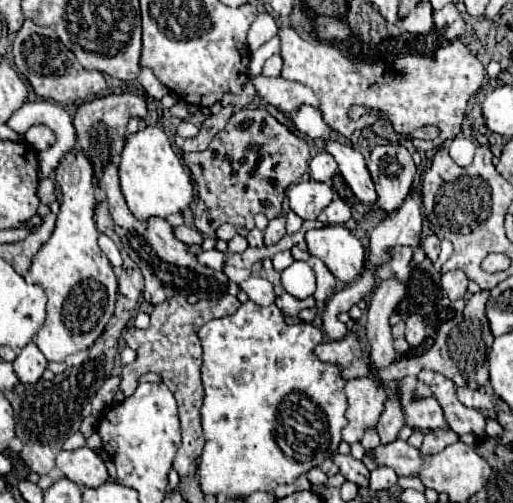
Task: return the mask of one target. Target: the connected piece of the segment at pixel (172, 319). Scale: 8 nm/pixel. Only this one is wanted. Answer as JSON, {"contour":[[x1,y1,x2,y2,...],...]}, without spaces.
{"contour":[[175,295,161,305,155,305,151,311,151,325,149,329,137,329,129,327,123,335,127,347,131,347,137,353,137,359,131,365,125,365,121,371,121,385,125,397,133,395,133,391,139,385,139,377,145,373,157,373,161,381,171,389,171,393,177,399,179,405,179,419,181,419,181,435,183,443,177,451,177,457,173,461,173,469,179,475,195,475,197,465,201,461,203,453,203,431,201,431,201,403,203,403,203,383,201,383,201,343,197,339,199,327,203,327,211,319,221,319,227,315,233,315,239,309,237,297,223,297,217,301,199,301,195,305,187,303,187,297]]}

